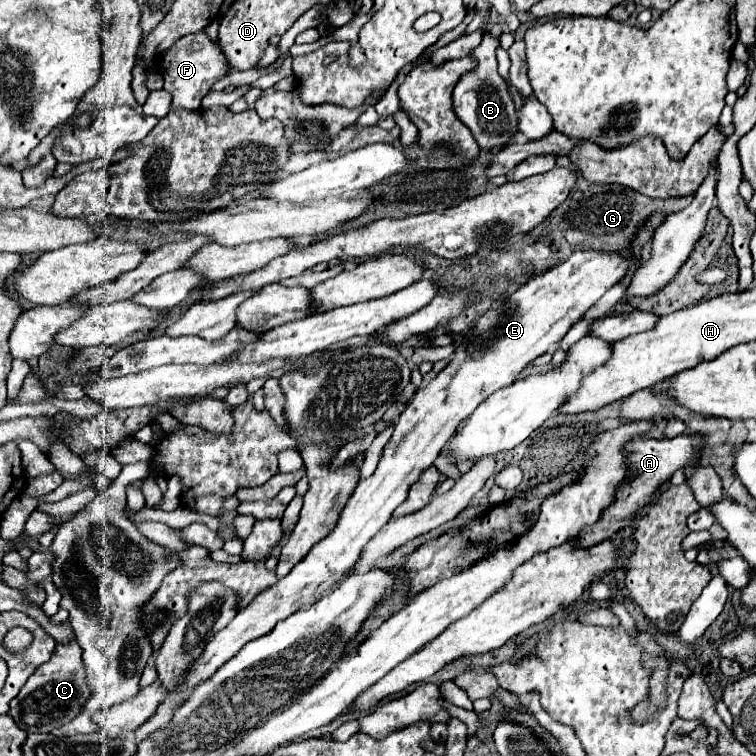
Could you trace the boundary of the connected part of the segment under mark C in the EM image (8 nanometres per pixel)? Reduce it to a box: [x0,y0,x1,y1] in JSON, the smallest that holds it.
[11,639,91,733]

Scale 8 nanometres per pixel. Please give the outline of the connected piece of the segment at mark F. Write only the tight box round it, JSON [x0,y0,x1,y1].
[165,31,231,111]

